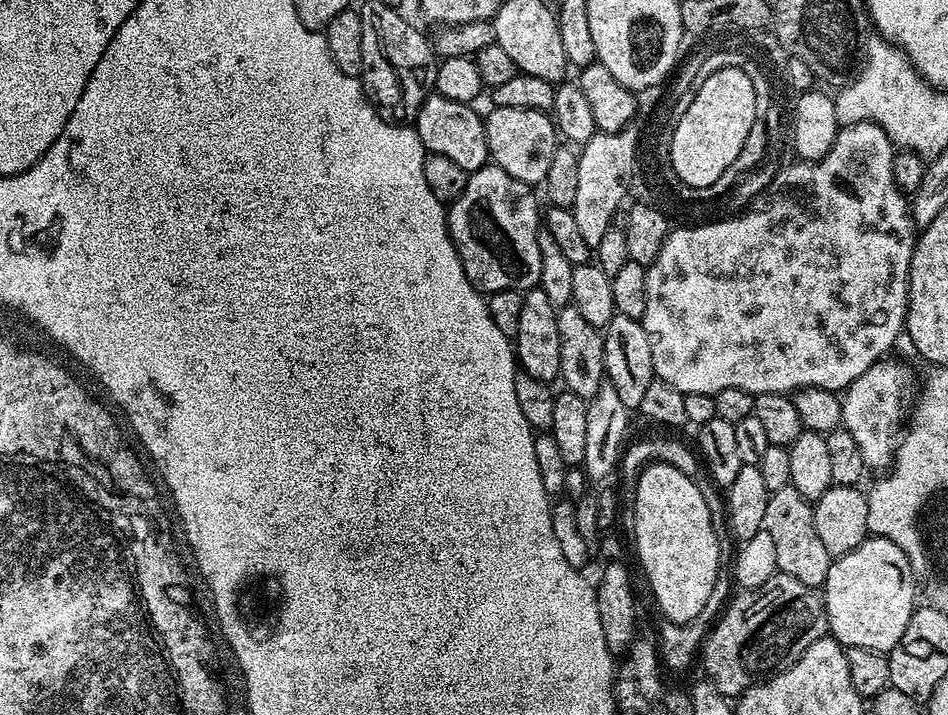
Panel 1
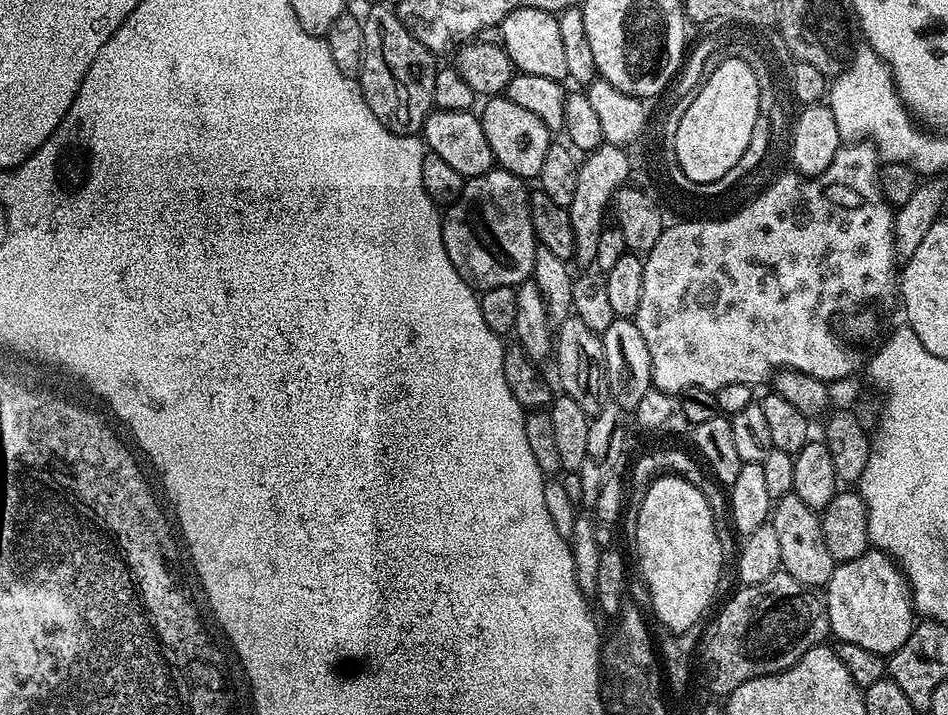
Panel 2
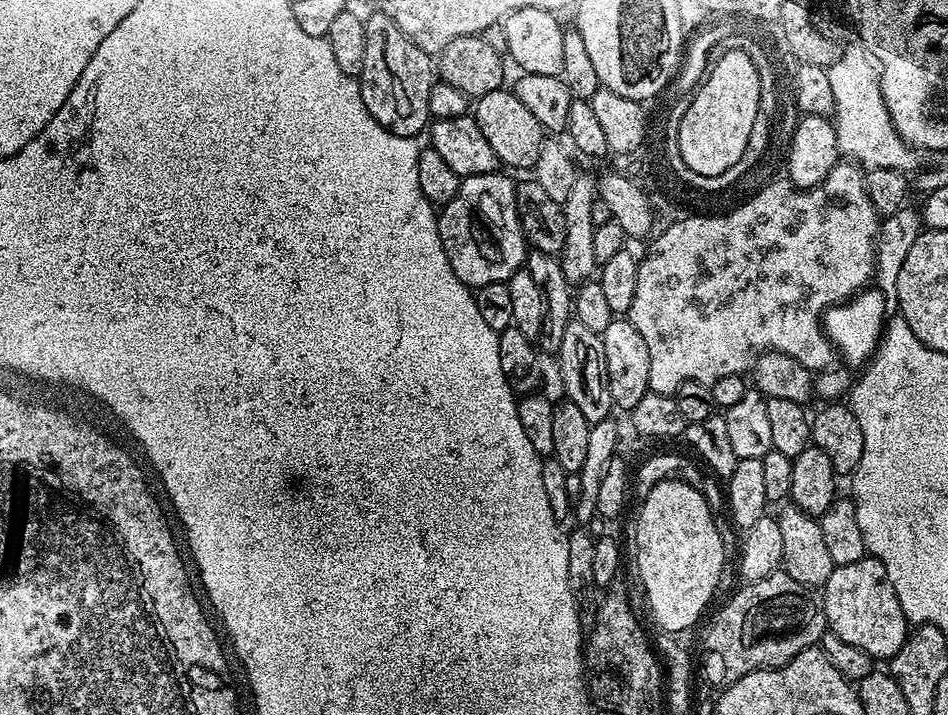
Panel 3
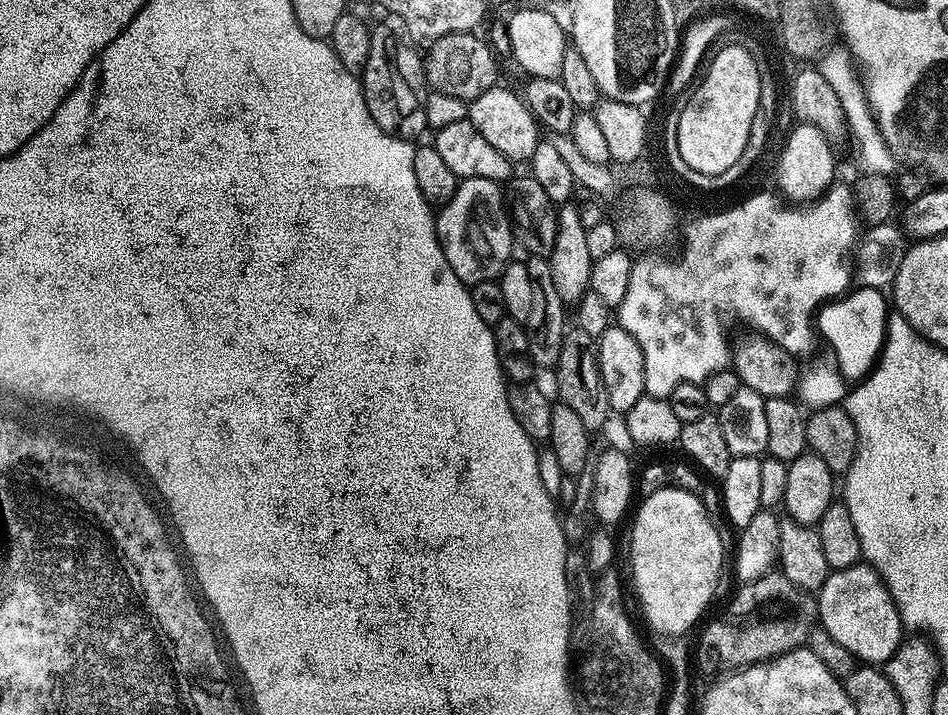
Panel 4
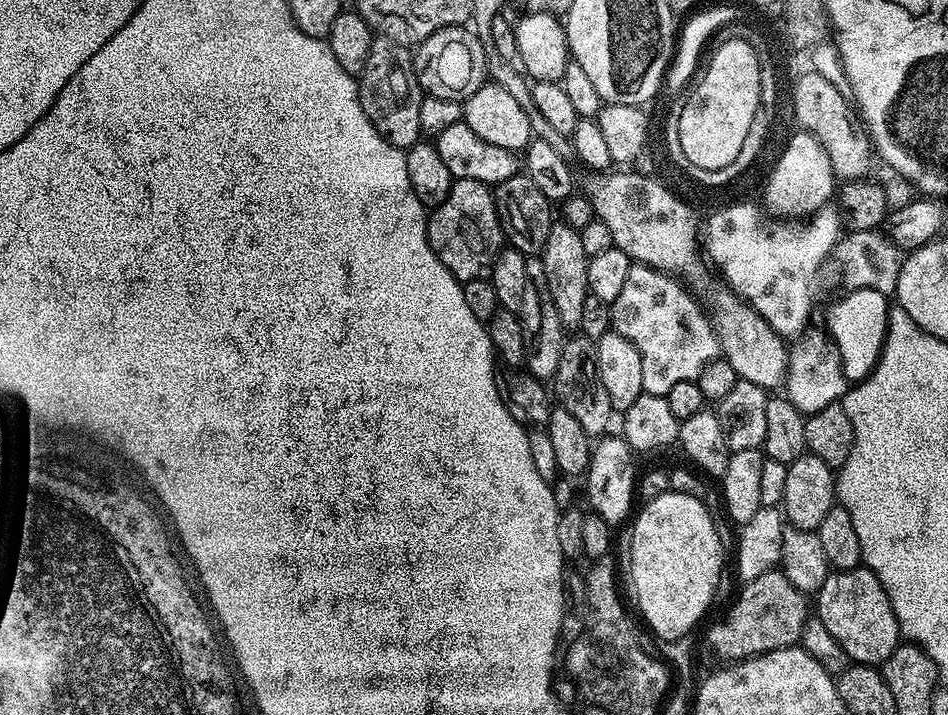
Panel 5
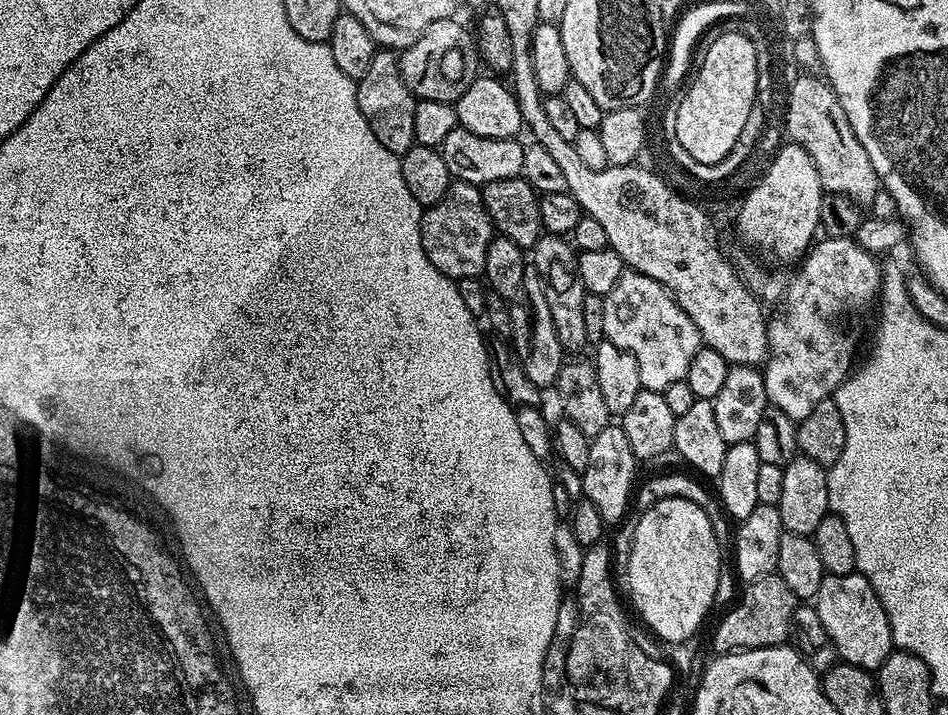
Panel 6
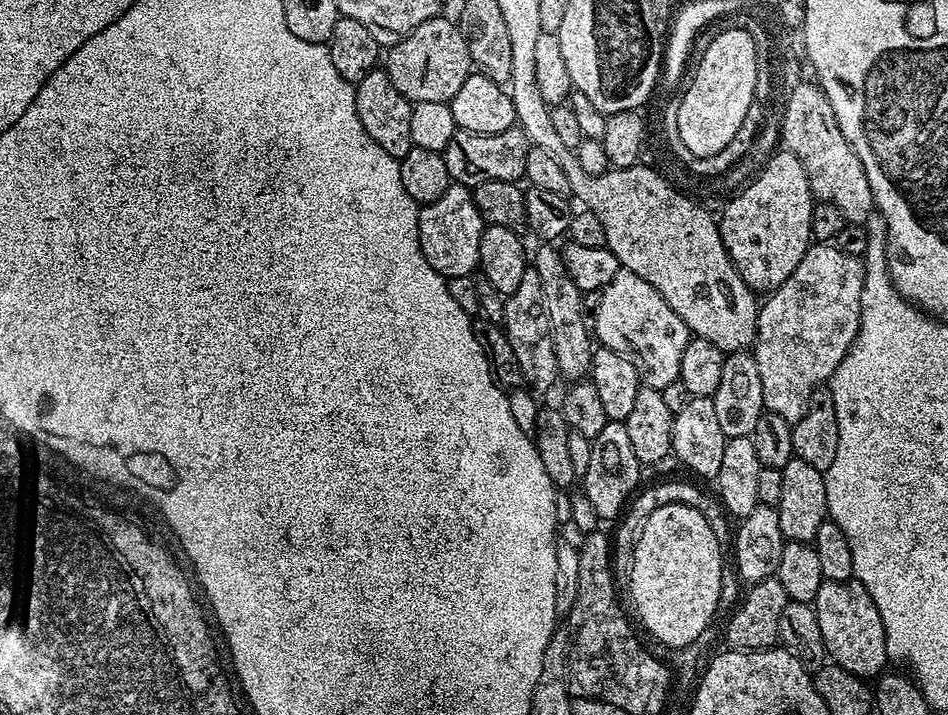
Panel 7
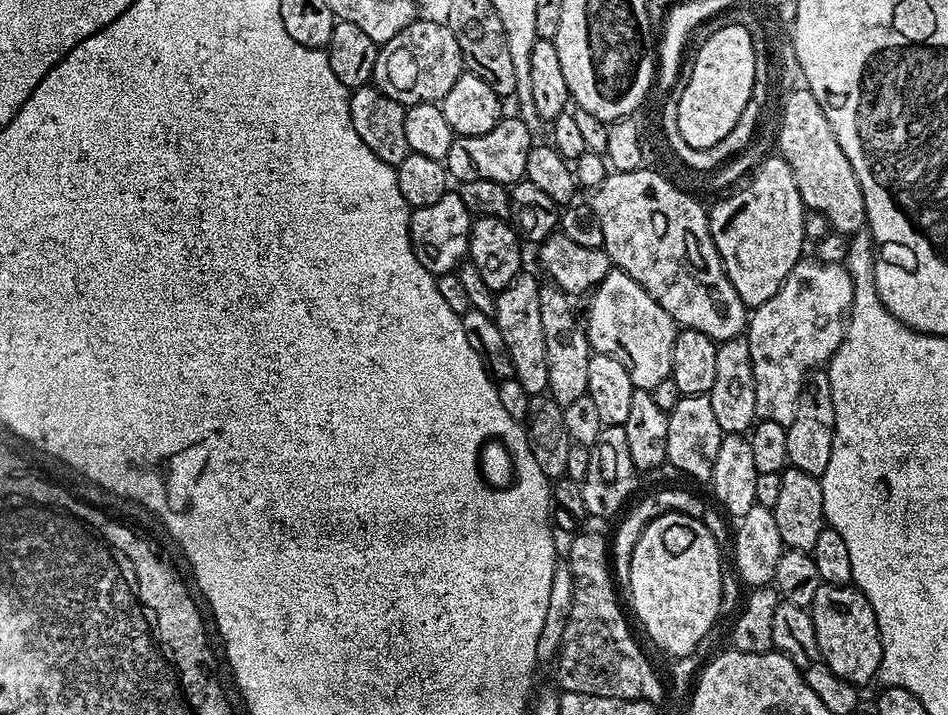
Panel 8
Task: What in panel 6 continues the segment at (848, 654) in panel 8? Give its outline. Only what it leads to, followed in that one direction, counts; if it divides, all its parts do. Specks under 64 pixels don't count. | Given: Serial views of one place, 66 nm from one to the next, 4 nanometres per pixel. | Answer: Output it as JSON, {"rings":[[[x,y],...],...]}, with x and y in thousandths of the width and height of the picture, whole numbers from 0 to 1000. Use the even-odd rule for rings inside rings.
{"rings":[[[902,799],[887,806],[870,804],[859,849],[863,853],[863,864],[867,864],[867,876],[871,876],[871,887],[876,887],[876,898],[880,898],[883,919],[889,927],[926,937],[943,910],[935,853],[930,853],[930,842],[926,842],[922,820],[914,814],[908,800]]]}

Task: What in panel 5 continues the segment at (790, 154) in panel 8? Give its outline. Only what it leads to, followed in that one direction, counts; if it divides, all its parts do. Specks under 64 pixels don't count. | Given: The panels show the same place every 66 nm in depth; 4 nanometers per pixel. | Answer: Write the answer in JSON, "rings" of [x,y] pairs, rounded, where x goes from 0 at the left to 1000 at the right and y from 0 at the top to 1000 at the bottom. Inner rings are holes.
{"rings":[[[848,101],[844,108],[841,105],[833,124],[835,136],[840,138],[840,157],[843,158],[846,169],[846,180],[853,185],[869,206],[876,224],[879,248],[890,255],[912,250],[920,235],[922,208],[915,189],[905,183],[900,168],[900,152],[892,138],[891,130],[889,127],[886,130],[865,101]]]}

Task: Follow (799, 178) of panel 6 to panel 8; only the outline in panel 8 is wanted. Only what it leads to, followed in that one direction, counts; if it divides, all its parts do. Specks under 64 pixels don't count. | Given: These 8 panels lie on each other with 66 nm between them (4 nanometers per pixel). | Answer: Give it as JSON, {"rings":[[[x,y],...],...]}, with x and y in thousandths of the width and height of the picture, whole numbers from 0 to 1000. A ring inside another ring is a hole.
{"rings":[[[815,215],[811,224],[802,229],[802,236],[793,246],[793,253],[786,263],[777,269],[769,267],[763,277],[759,290],[746,295],[749,327],[753,333],[753,344],[759,357],[762,372],[774,400],[778,406],[778,417],[796,434],[802,425],[807,425],[812,417],[816,417],[819,407],[829,394],[833,378],[849,357],[848,323],[846,322],[846,305],[850,292],[846,277],[842,271],[842,255],[838,255],[838,243],[826,218]]]}

